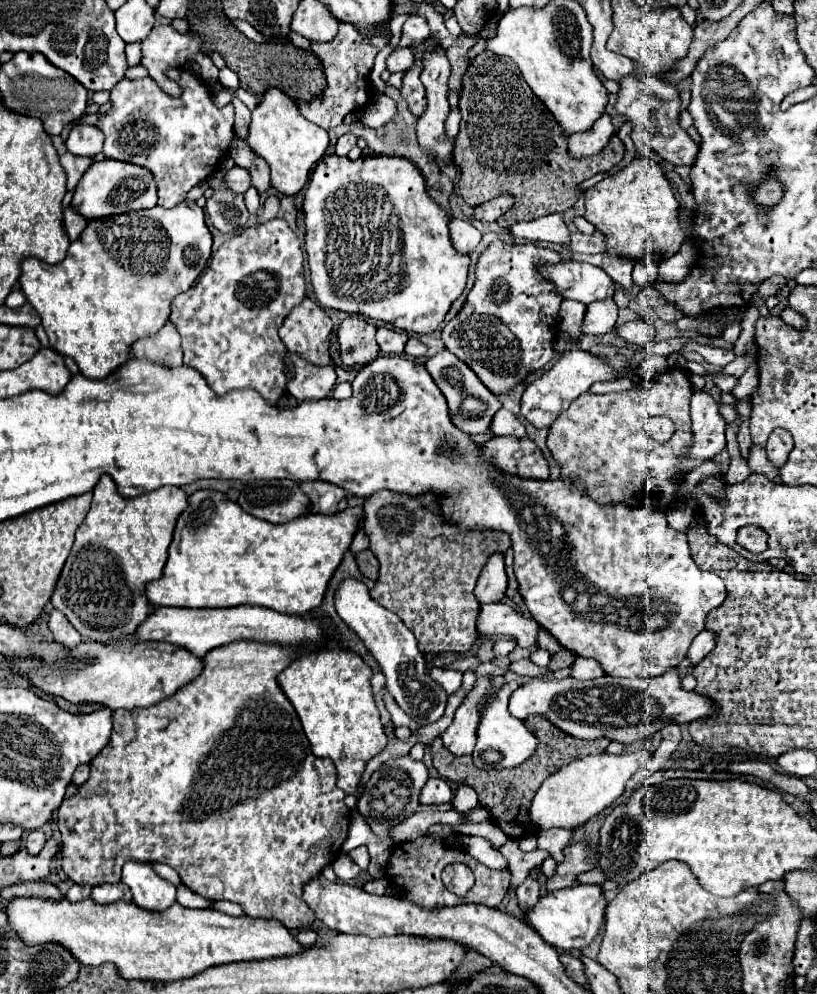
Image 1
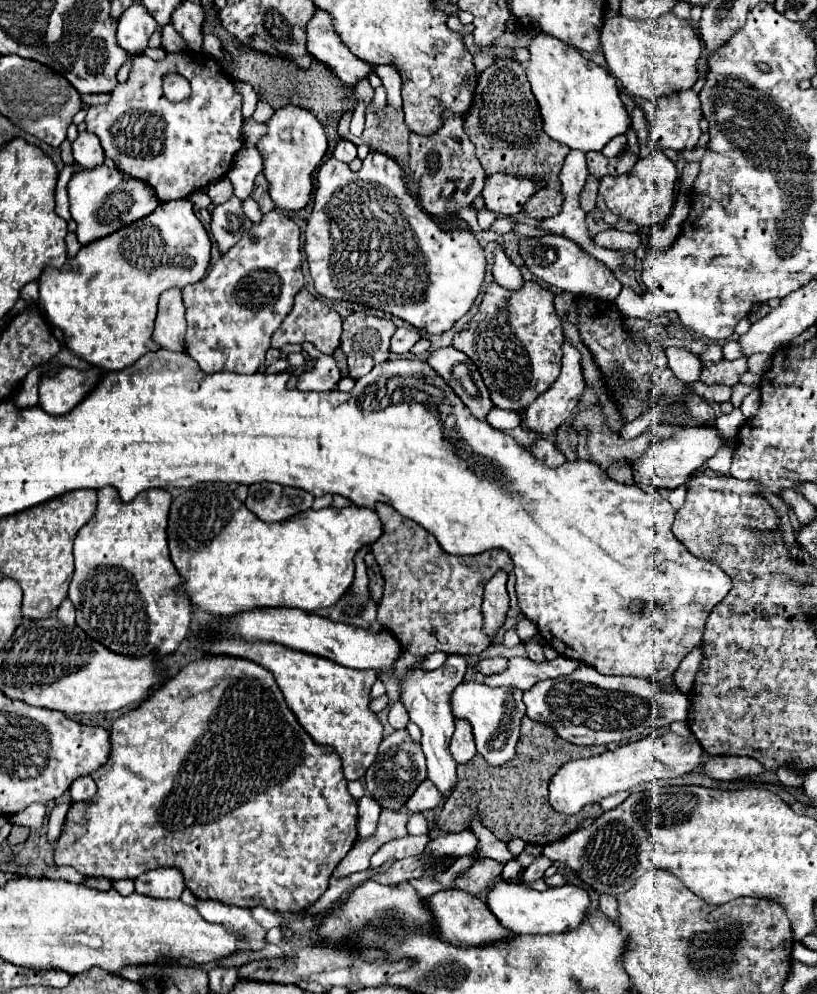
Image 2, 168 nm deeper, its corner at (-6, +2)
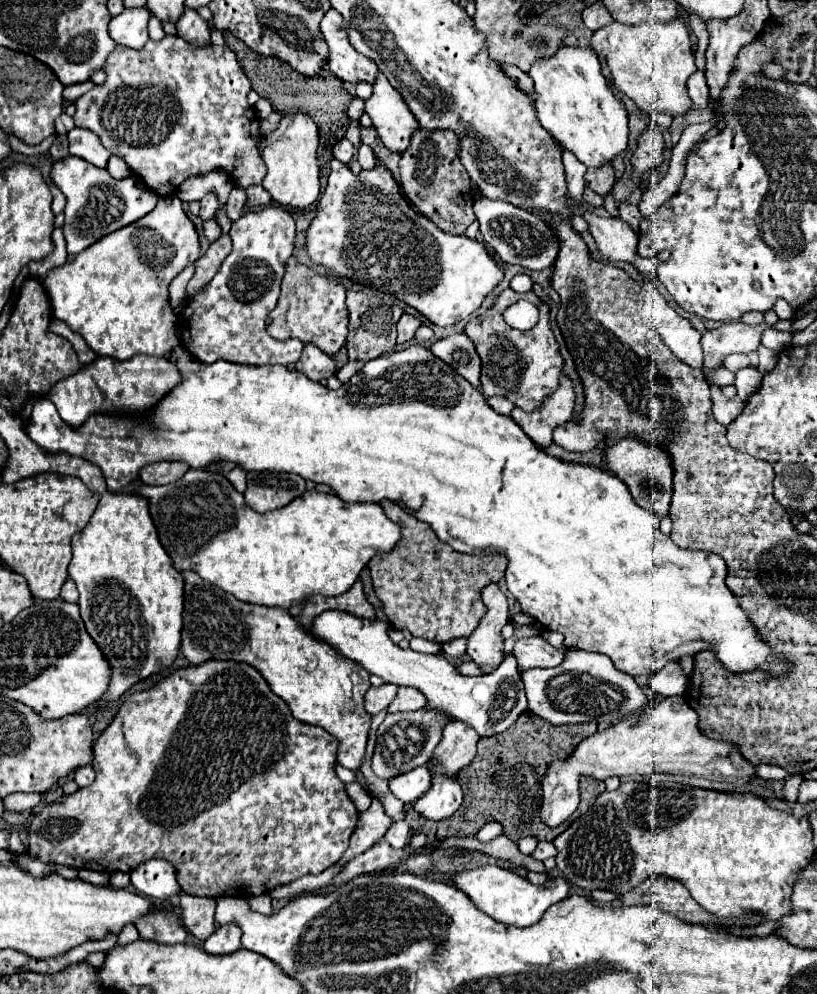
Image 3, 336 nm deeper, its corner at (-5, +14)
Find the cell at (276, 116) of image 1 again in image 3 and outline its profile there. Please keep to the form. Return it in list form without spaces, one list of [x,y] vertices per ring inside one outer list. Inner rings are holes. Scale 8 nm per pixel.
[[[305,114],[283,116],[279,128],[261,140],[259,152],[267,164],[263,188],[271,194],[273,202],[295,210],[307,210],[319,198],[319,166],[317,166],[319,132],[315,122]]]

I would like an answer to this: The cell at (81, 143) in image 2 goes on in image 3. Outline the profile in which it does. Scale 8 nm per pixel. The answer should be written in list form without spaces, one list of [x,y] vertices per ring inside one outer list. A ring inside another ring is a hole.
[[[73,128],[67,136],[69,136],[69,154],[71,156],[79,156],[97,168],[107,166],[107,160],[111,158],[111,154],[101,144],[101,140],[93,136],[93,132],[83,130],[83,128]]]

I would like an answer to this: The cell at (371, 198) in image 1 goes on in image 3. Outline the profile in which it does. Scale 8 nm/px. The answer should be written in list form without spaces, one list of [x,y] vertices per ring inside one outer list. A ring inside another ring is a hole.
[[[331,162],[329,182],[319,198],[317,218],[307,230],[307,252],[317,266],[333,272],[335,276],[349,278],[355,284],[393,294],[395,298],[419,310],[435,326],[453,326],[473,314],[481,306],[483,298],[503,280],[503,270],[479,240],[469,240],[463,234],[451,236],[439,230],[407,202],[401,186],[383,166],[377,166],[369,172],[363,170],[359,176],[355,176],[343,162]]]

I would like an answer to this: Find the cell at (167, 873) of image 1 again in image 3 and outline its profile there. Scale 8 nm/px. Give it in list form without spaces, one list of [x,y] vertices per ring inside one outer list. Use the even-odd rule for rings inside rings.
[[[181,892],[181,918],[185,928],[201,942],[215,932],[215,898],[201,898]]]

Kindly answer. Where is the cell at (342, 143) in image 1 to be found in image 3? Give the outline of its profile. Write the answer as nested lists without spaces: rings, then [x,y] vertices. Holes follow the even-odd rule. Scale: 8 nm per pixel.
[[[347,138],[339,140],[339,142],[335,144],[335,148],[333,148],[333,156],[335,156],[339,162],[349,164],[351,158],[353,158],[353,144],[351,144]]]

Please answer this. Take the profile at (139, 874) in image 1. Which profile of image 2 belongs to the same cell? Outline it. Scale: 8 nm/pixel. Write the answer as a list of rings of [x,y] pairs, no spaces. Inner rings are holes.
[[[156,868],[138,876],[134,884],[138,894],[176,900],[184,890],[184,876],[176,868]]]

